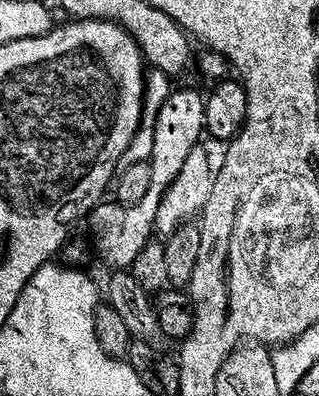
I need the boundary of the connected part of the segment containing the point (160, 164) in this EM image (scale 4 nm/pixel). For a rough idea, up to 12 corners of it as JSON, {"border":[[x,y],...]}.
{"border":[[174,89],[159,112],[151,188],[87,225],[110,271],[154,241],[160,202],[206,133],[204,93]]}

